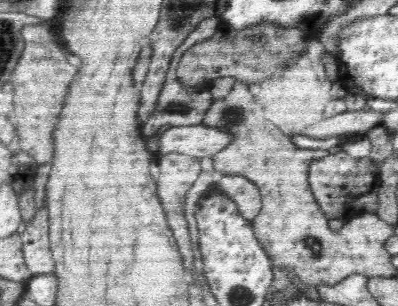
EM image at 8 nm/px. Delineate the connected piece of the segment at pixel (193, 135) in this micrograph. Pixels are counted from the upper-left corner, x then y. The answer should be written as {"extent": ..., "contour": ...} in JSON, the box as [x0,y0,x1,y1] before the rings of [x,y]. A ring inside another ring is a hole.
{"extent":[157,123,233,159],"contour":[[[203,123],[186,126],[172,126],[157,137],[159,150],[157,156],[161,157],[168,153],[176,152],[184,155],[191,155],[201,159],[206,155],[214,155],[221,149],[224,149],[230,141],[233,140],[231,135],[226,133],[225,129],[218,129],[217,127],[206,127]]]}

